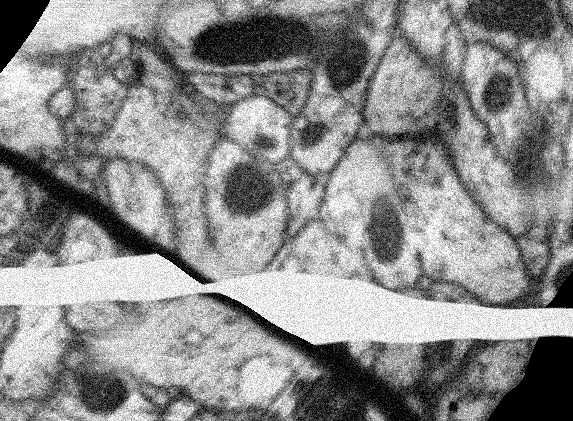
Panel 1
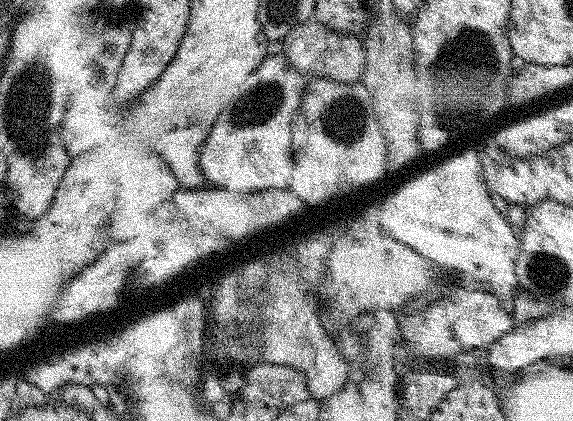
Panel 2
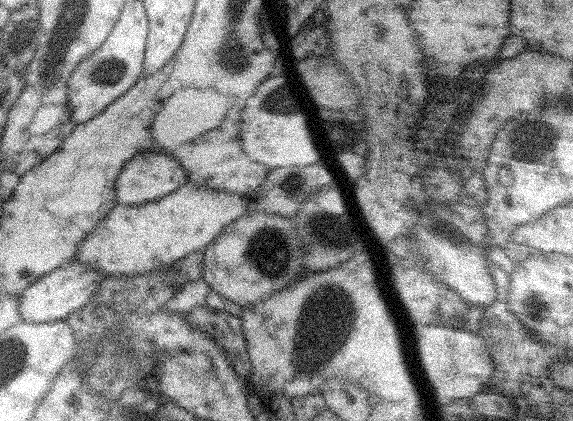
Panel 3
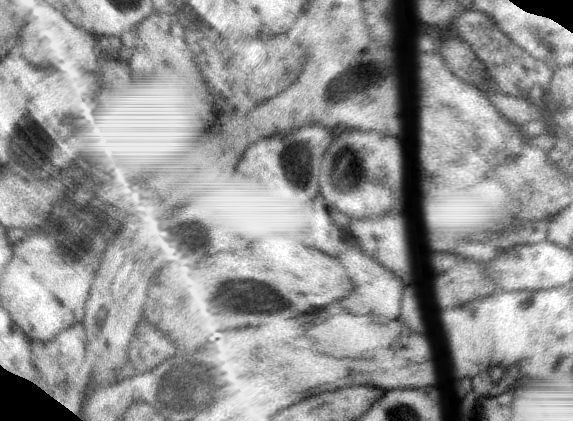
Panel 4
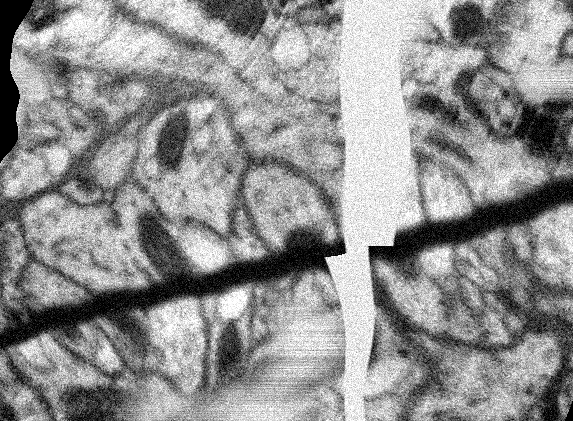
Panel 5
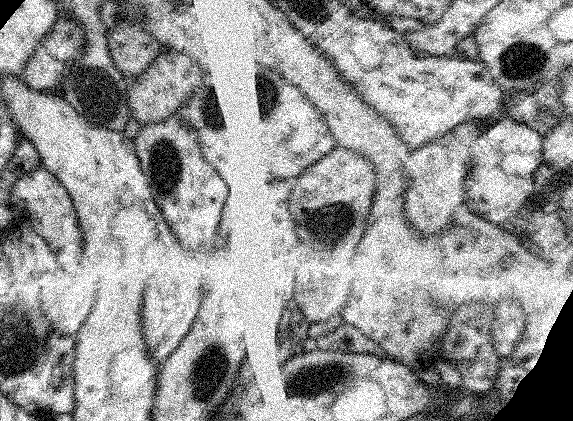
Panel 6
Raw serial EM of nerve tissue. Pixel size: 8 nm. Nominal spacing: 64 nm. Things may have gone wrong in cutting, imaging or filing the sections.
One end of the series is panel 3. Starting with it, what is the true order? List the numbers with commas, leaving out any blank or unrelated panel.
3, 4, 6, 2, 1, 5

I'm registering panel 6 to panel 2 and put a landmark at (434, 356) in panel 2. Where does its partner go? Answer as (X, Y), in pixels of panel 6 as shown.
(519, 202)

